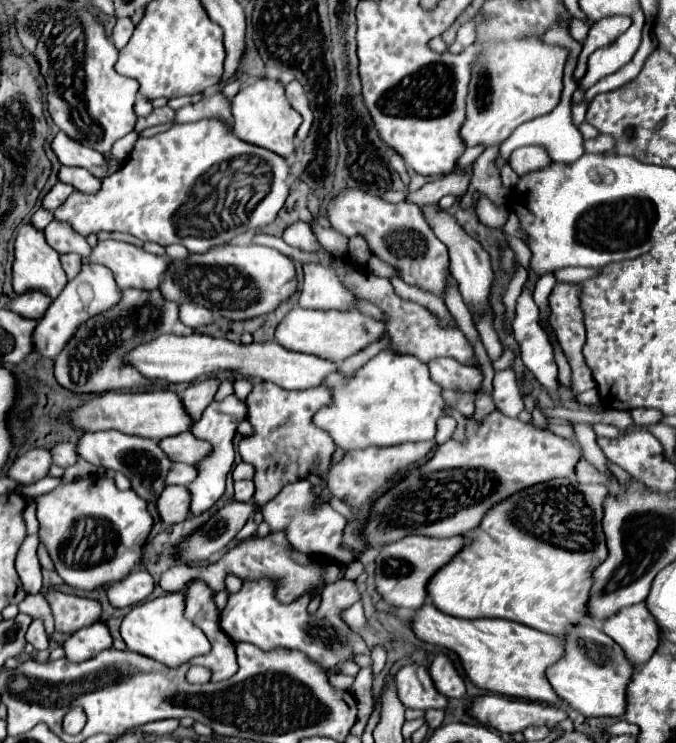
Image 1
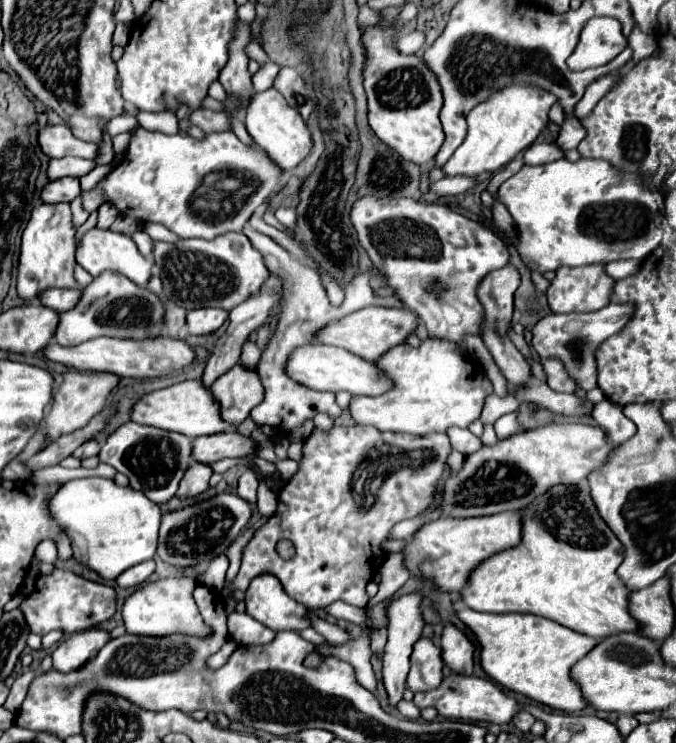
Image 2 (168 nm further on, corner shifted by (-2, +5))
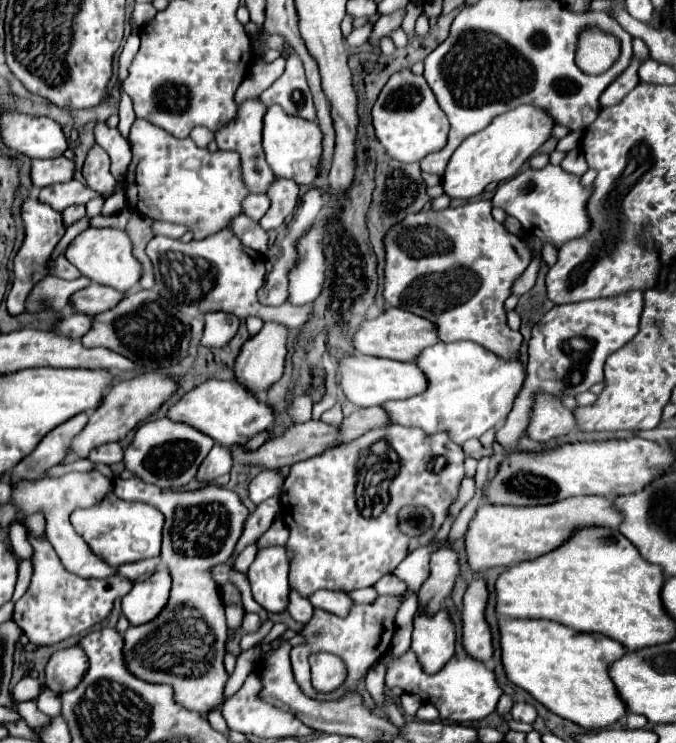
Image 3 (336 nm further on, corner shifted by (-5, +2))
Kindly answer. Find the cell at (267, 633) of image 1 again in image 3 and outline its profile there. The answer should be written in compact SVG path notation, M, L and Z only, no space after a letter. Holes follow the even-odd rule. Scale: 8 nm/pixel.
M283 546L259 550L249 568L255 602L269 614L285 612L289 606L289 558Z

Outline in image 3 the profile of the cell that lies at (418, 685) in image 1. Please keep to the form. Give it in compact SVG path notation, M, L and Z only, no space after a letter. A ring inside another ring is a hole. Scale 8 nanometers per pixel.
M441 610L431 618L425 614L415 614L413 626L411 650L417 654L417 660L427 674L437 674L455 654L453 622L449 620L447 612Z

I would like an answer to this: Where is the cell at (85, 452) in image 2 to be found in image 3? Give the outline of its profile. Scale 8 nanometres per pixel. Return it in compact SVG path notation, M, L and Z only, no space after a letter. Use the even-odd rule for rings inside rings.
M117 442L103 444L103 446L95 448L95 450L91 450L89 460L91 460L91 462L103 462L103 464L121 462L121 460L123 460L123 448L121 448Z

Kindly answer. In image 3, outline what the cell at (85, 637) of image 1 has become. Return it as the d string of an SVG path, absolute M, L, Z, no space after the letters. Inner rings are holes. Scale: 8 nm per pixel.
M69 646L65 650L57 650L51 654L45 666L45 686L57 694L73 690L77 682L85 676L89 668L89 660L79 646Z

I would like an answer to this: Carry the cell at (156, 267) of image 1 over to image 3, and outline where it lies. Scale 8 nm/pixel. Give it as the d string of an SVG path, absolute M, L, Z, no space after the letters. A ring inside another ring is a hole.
M87 228L69 244L69 248L65 250L65 258L73 266L77 266L79 272L89 280L111 286L119 292L129 292L131 288L135 288L143 272L141 262L133 256L133 244L127 232L115 228Z

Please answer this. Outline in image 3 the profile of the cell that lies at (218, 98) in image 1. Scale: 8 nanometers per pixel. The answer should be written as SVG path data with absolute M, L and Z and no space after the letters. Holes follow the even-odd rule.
M275 178L269 188L267 188L267 198L271 200L271 206L267 210L267 214L261 218L261 226L263 230L273 230L279 228L285 218L293 212L297 206L297 184L293 180L283 180L283 178Z

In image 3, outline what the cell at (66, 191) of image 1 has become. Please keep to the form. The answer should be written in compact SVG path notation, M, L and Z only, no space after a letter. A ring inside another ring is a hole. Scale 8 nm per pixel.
M71 180L65 184L53 184L39 192L39 200L53 206L57 212L63 212L67 206L73 206L73 204L87 204L95 196L97 196L95 190L89 190L89 186L77 180Z

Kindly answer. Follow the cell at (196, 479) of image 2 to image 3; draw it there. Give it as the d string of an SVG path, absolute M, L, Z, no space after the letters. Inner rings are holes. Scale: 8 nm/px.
M215 444L211 448L211 452L207 454L205 462L199 466L199 472L197 472L197 480L199 482L213 482L217 476L223 476L223 474L229 474L233 466L233 458L231 458L231 452L221 446L221 444Z

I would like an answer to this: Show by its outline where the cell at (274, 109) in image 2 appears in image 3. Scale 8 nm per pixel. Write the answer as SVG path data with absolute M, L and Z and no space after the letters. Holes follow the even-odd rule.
M269 106L263 120L263 150L267 164L279 178L295 180L297 184L311 186L317 178L317 168L321 160L321 130L317 122L303 118L293 118L281 110L281 106Z

